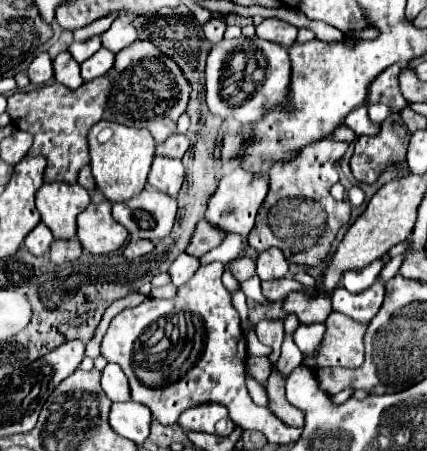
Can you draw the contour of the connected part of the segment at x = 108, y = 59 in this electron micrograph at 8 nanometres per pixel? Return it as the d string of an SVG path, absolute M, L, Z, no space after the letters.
M99 49L95 55L91 55L87 61L81 63L81 77L83 81L91 81L95 77L105 75L115 61L115 55L109 49Z

